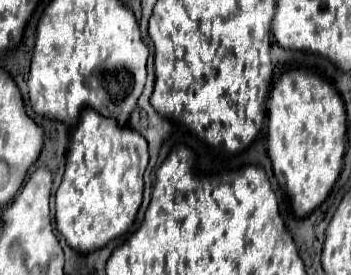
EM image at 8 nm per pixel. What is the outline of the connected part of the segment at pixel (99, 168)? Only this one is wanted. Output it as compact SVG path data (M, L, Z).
M86 107L80 115L80 123L70 135L68 155L66 155L66 171L64 179L56 191L56 225L68 245L80 253L88 253L104 247L108 241L124 235L136 219L138 207L142 203L144 191L144 169L148 165L148 145L146 141L132 131L128 125L118 125L116 121L100 115Z

